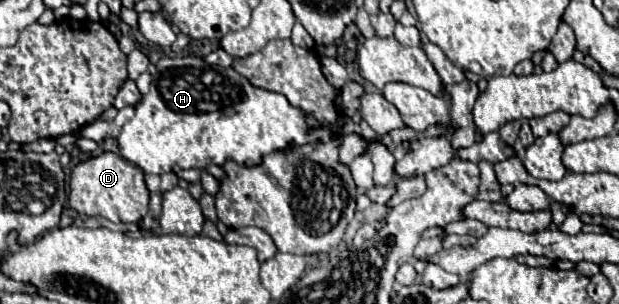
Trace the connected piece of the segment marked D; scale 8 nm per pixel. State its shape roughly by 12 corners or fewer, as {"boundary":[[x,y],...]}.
{"boundary":[[111,151],[71,171],[69,205],[87,217],[139,223],[143,171]]}

